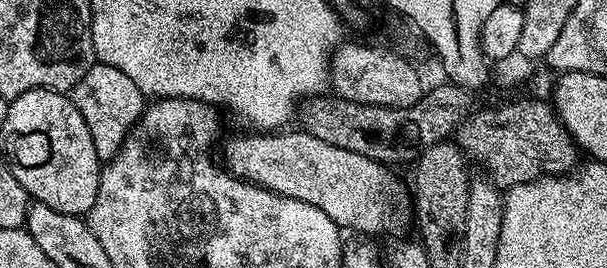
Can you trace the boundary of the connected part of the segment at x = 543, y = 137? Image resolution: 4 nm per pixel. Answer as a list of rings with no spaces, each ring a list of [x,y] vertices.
[[[514,100],[499,108],[480,108],[471,111],[470,117],[458,125],[456,143],[473,163],[475,160],[482,164],[487,172],[483,173],[499,189],[509,190],[542,176],[564,176],[575,171],[580,149],[560,122],[553,103]]]

